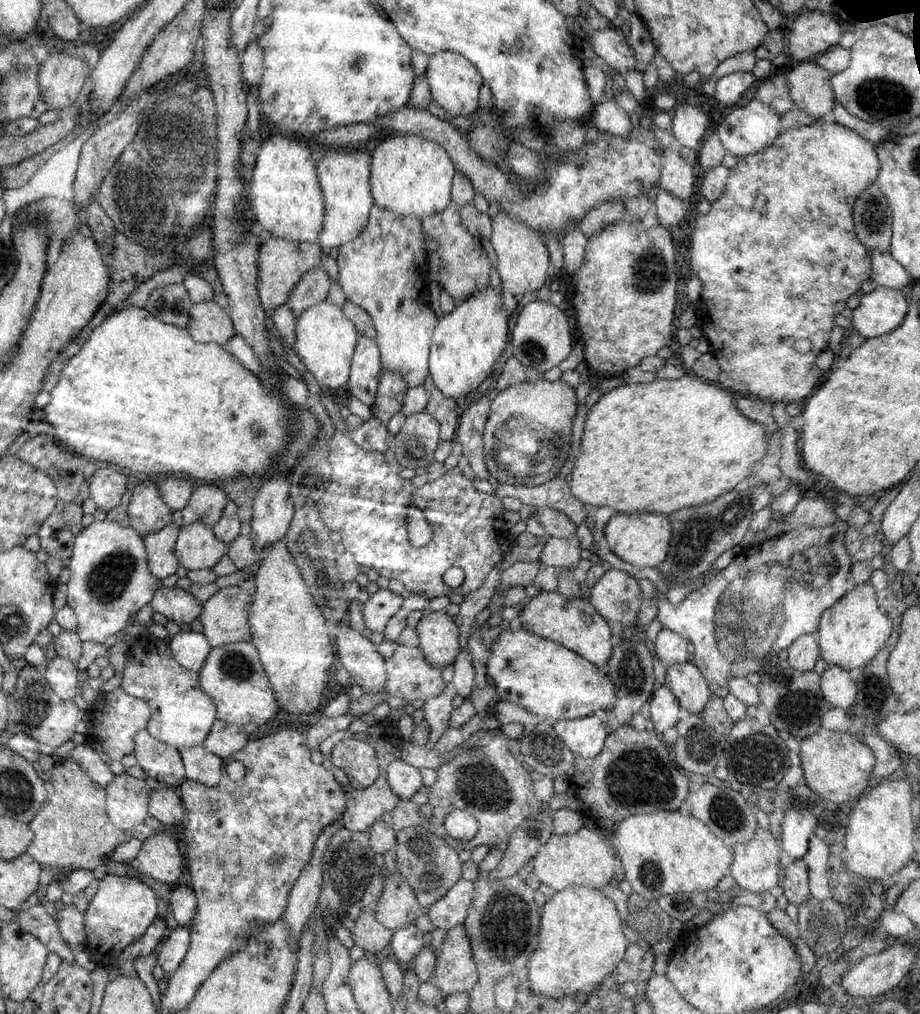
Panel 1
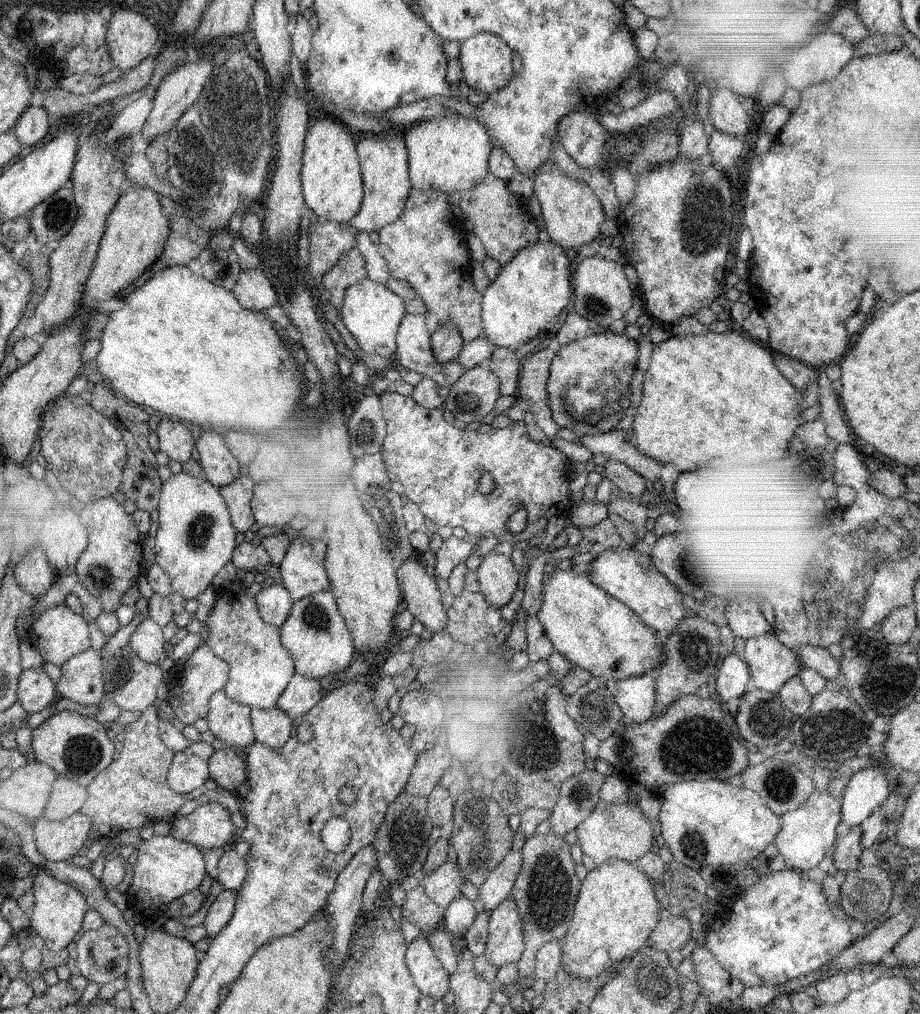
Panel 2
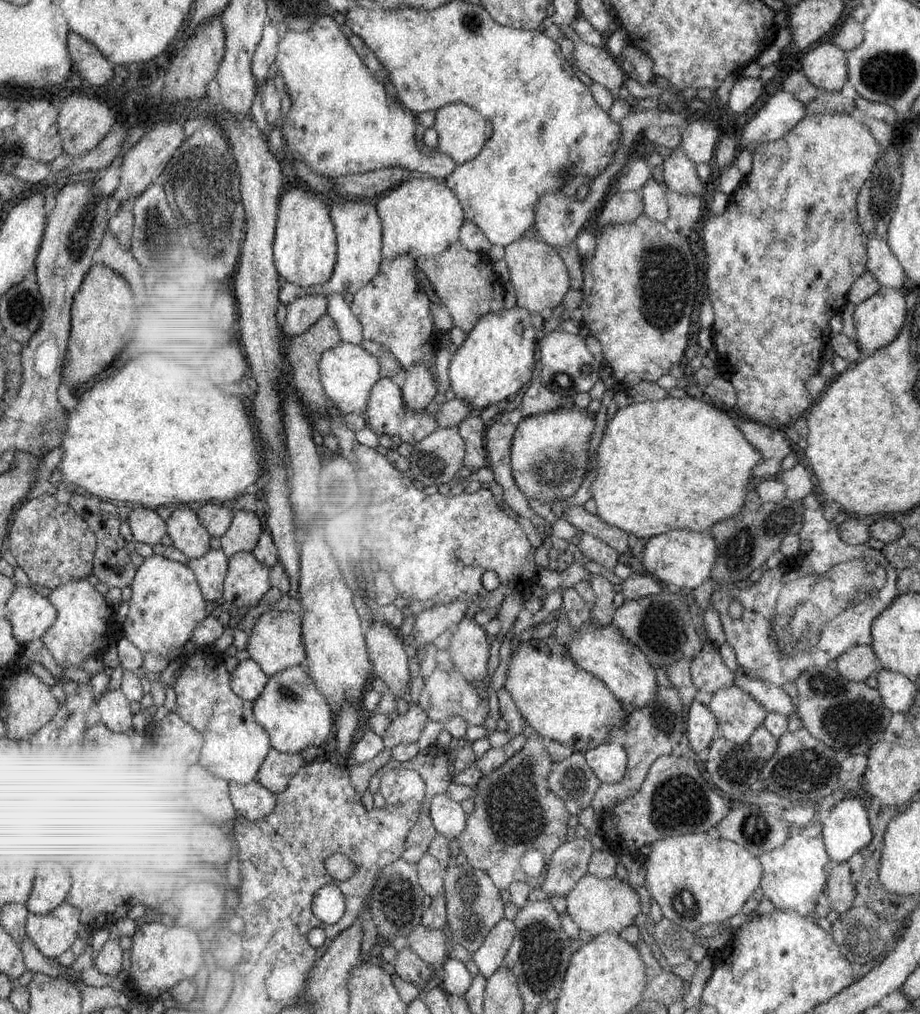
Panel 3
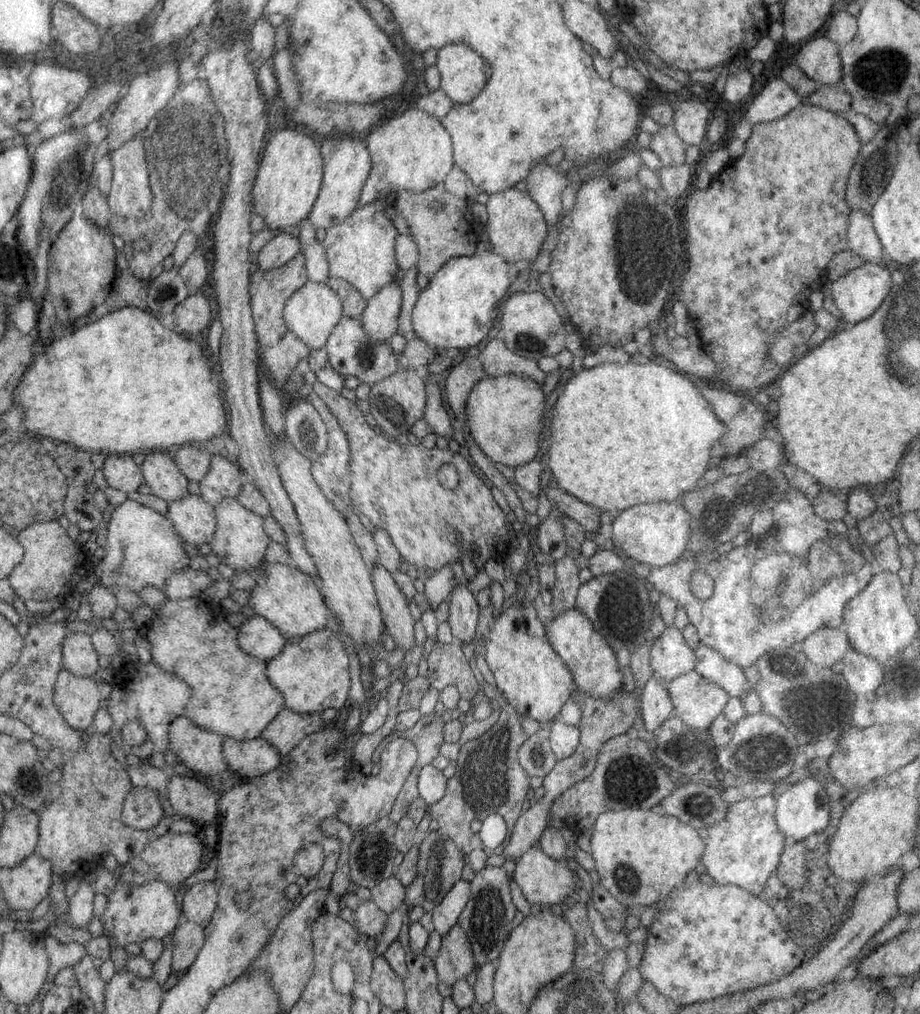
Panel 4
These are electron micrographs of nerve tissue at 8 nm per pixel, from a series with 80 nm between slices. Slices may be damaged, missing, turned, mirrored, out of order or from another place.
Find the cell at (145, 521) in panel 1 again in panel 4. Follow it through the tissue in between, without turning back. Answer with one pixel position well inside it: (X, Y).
(168, 482)

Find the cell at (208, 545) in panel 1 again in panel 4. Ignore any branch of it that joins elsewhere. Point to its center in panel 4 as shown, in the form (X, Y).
(244, 532)

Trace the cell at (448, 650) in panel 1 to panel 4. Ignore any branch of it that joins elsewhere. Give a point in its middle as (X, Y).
(463, 613)

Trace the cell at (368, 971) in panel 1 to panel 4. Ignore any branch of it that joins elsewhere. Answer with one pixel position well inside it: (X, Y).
(389, 988)

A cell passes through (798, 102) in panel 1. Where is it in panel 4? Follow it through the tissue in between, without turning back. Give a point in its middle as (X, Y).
(820, 60)

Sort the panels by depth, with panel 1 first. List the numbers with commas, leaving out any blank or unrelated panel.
1, 2, 3, 4

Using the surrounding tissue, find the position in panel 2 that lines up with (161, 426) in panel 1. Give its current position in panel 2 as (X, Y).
(215, 384)

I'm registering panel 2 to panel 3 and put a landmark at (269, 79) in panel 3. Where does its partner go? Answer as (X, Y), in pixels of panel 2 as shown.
(303, 7)

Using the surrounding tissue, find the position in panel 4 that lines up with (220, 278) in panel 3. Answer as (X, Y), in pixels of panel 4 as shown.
(195, 229)

